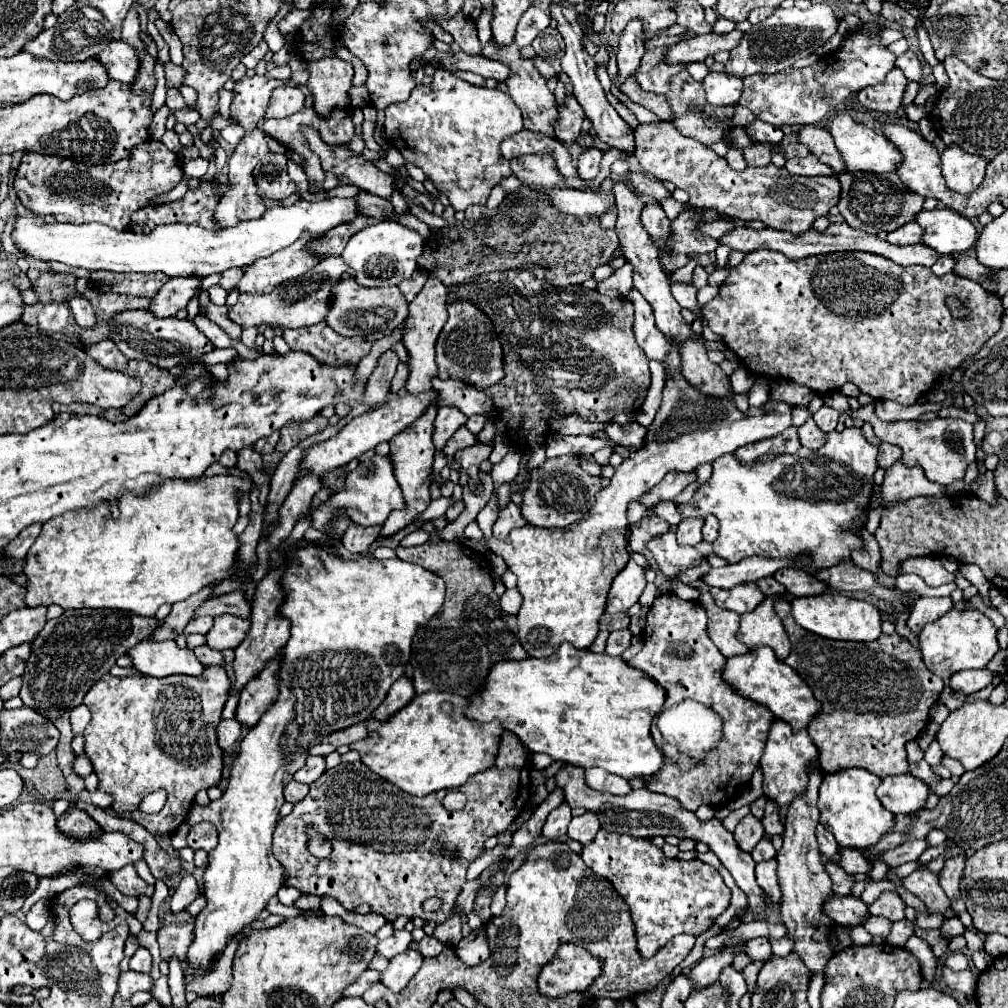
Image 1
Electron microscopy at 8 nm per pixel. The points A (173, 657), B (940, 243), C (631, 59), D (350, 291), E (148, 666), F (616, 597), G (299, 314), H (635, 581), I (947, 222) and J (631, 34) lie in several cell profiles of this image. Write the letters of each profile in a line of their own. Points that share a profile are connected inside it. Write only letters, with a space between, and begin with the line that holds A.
A E
B I
C J
D
F H
G

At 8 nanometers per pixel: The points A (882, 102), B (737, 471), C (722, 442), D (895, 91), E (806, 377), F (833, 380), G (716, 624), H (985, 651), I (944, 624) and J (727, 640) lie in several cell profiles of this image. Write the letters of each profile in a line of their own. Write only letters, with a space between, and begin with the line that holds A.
A D
B
C
E F
G J
H I

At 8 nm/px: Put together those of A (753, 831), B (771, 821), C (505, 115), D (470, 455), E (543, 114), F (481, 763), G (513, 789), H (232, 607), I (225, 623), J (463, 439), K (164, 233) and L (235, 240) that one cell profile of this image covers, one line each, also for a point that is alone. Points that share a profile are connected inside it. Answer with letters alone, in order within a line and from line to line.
A
B
C
D
E
F
G
H
I
J
K L

